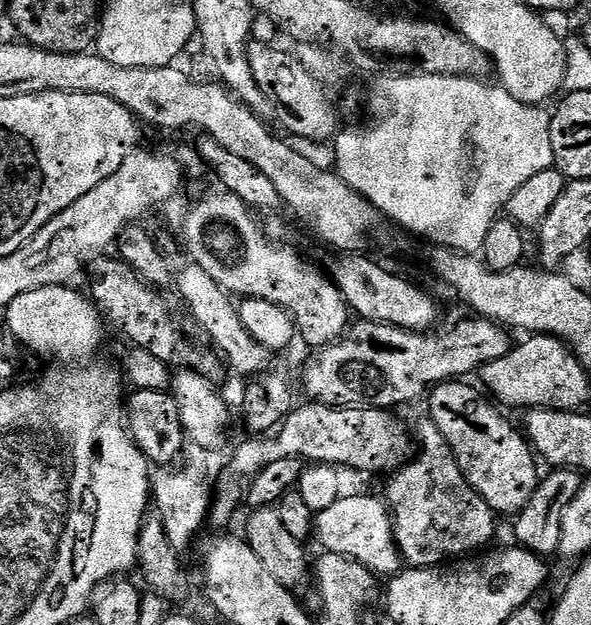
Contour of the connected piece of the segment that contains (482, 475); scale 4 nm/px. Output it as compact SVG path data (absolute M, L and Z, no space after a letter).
M455 379L444 381L441 385L436 385L429 390L429 420L445 439L446 446L449 447L454 460L458 462L464 479L468 479L470 486L486 500L488 507L498 515L502 515L502 513L517 515L532 499L540 480L536 454L530 448L530 442L526 440L523 432L519 428L517 430L508 418L502 417L501 411L503 412L503 410L501 408L493 409L472 386L466 384L470 383L462 379Z

